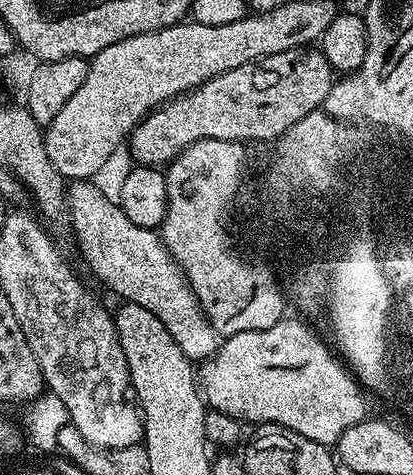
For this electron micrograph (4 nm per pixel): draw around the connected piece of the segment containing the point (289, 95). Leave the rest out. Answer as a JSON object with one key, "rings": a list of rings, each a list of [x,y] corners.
{"rings":[[[300,47],[297,49],[290,49],[289,51],[281,51],[277,55],[269,55],[268,57],[260,57],[257,61],[250,61],[247,65],[241,67],[233,67],[233,71],[225,71],[221,75],[217,75],[213,79],[209,79],[205,84],[199,86],[198,89],[192,89],[186,95],[180,95],[162,105],[158,109],[151,110],[142,121],[136,125],[135,130],[131,133],[129,138],[129,146],[131,145],[132,162],[135,165],[154,165],[156,167],[166,167],[174,161],[175,157],[182,151],[187,149],[194,141],[204,141],[205,139],[221,139],[222,141],[237,141],[244,142],[245,139],[255,139],[257,141],[269,141],[279,138],[287,128],[291,127],[293,123],[297,123],[299,119],[320,108],[324,104],[331,86],[333,84],[333,70],[330,63],[327,61],[325,55],[318,48],[315,47]]]}

